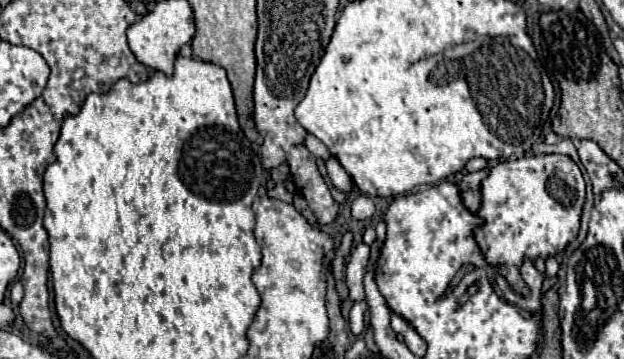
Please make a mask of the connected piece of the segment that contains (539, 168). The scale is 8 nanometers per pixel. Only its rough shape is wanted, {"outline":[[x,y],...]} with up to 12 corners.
{"outline":[[568,155],[500,161],[476,241],[524,295],[520,261],[578,235],[584,177]]}

